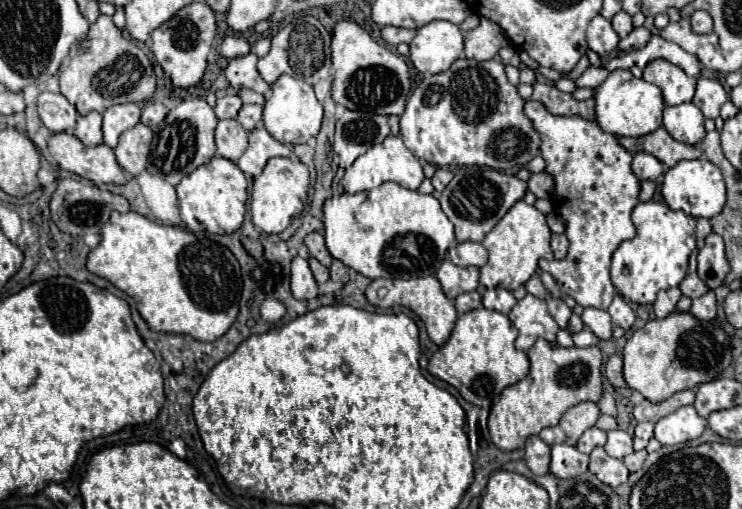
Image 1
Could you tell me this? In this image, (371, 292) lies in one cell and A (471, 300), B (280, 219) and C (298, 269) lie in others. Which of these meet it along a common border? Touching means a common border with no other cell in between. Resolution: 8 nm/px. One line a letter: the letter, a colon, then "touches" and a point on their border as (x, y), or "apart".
A: touches (455, 307)
B: apart
C: apart

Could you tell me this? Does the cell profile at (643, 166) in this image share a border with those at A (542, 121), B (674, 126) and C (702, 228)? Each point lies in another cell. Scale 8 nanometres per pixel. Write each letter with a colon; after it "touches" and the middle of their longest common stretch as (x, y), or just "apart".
A: touches (633, 171)
B: apart
C: apart

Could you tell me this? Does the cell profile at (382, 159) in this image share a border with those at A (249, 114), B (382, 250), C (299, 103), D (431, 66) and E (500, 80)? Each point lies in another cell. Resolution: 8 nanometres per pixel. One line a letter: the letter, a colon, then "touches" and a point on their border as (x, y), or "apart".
A: apart
B: touches (380, 185)
C: apart
D: apart
E: touches (408, 148)

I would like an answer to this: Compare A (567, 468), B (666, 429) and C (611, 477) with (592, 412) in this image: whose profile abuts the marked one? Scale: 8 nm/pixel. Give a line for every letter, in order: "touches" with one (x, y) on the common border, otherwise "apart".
A: touches (563, 443)
B: apart
C: apart

